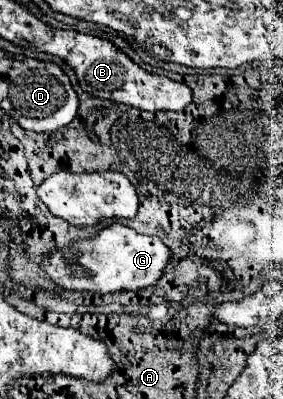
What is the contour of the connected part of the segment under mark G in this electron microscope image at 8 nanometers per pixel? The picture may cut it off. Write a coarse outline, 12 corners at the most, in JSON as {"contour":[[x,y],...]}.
{"contour":[[119,222],[39,266],[61,290],[153,286],[169,248]]}

